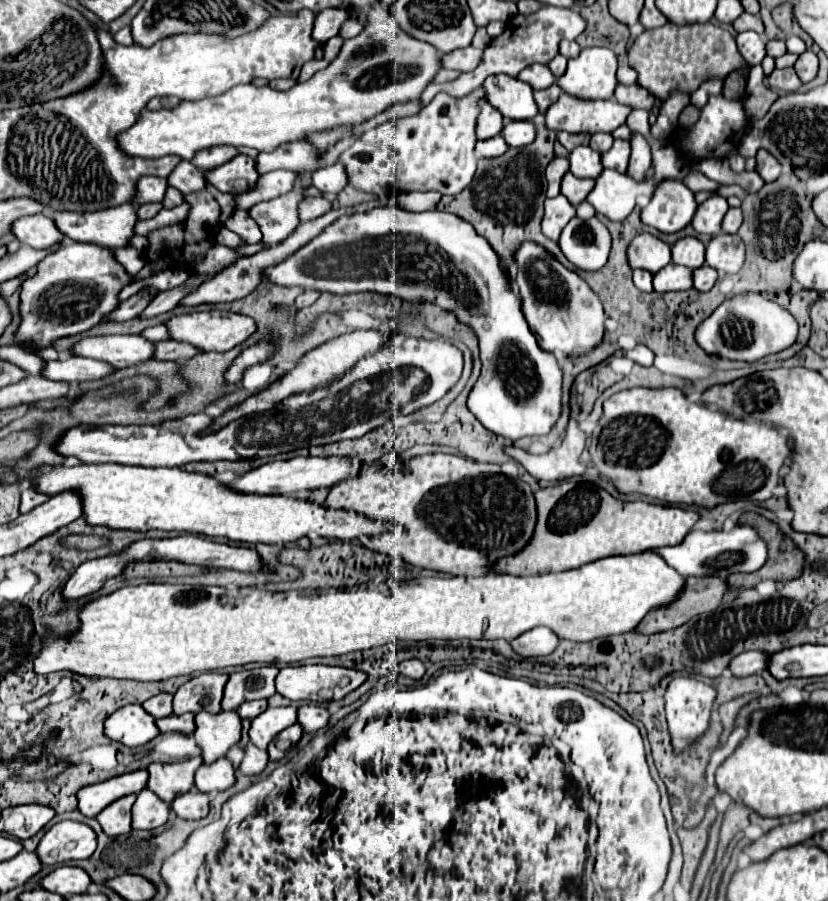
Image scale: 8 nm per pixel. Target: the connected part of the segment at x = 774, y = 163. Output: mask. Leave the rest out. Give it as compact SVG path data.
M758 150L758 154L756 154L756 172L762 176L764 182L772 182L774 178L780 176L780 164L770 152Z

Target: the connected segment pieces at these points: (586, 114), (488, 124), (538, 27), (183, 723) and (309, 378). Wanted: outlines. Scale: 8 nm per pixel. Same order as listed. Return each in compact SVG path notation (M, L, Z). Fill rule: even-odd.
M560 94L558 100L546 110L546 128L550 130L566 130L566 132L588 132L588 134L594 134L594 132L612 132L616 130L618 126L622 126L626 122L626 116L632 112L630 106L624 106L624 104L618 104L616 100L580 100L580 98L574 98L574 96L568 96L568 94Z
M482 104L482 112L478 114L478 128L476 128L478 138L486 140L490 136L498 136L502 132L502 126L504 126L502 114L490 104Z
M544 6L530 16L516 14L512 20L508 20L504 32L486 46L482 60L476 66L476 70L466 72L466 74L458 76L452 82L446 82L446 84L430 84L426 88L426 92L422 92L422 102L428 104L438 92L444 92L450 96L466 96L466 92L472 92L474 88L478 88L492 74L518 76L520 70L532 66L532 64L548 64L558 54L560 40L564 40L564 38L576 40L584 32L584 28L586 28L586 20L580 16L578 10L572 10L572 8Z
M182 714L182 716L166 716L156 720L156 726L160 732L180 732L180 734L192 734L194 732L194 714Z
M358 330L358 332L350 332L350 334L344 334L344 336L338 336L322 346L318 346L316 350L308 352L298 364L294 370L290 370L284 378L280 378L278 382L274 382L270 388L254 394L252 398L248 398L246 402L242 402L240 406L220 414L216 418L216 422L212 424L212 430L218 430L222 428L224 424L240 418L240 416L246 416L246 414L254 414L254 412L264 412L264 410L270 410L274 404L282 402L284 398L292 396L292 394L298 394L298 392L306 392L306 390L316 390L324 384L330 384L332 380L338 380L338 376L342 376L350 366L354 366L360 358L364 358L366 354L370 352L376 352L380 350L384 344L386 344L388 336L384 332L378 332L378 330Z

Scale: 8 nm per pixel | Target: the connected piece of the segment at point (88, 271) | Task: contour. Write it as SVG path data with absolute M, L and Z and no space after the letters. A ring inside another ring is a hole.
M66 242L64 248L48 254L38 264L36 274L22 282L20 324L14 340L30 350L40 350L64 336L82 334L118 306L118 292L130 282L132 276L126 274L110 250L96 244Z

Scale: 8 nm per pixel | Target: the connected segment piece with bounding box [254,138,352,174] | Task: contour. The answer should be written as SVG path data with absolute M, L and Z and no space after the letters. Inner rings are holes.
M294 140L290 144L282 144L282 148L274 150L274 152L260 152L256 156L256 168L260 174L284 168L284 170L292 170L292 172L306 172L306 170L318 170L322 166L330 166L334 162L338 162L336 158L346 150L346 146L352 140L342 140L336 146L332 146L322 158L316 156L316 150L312 144L308 144L306 140Z

